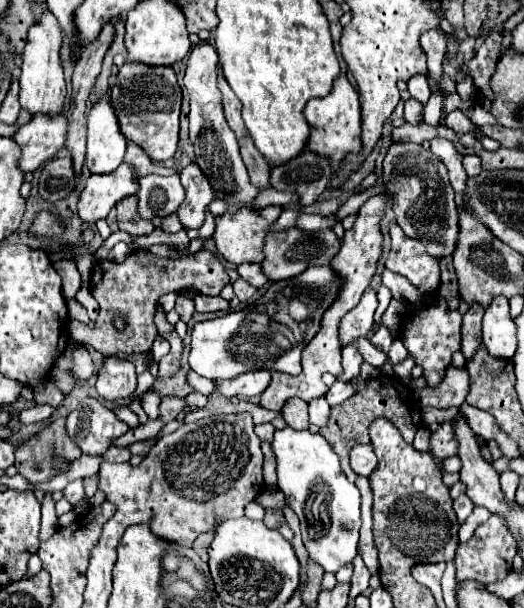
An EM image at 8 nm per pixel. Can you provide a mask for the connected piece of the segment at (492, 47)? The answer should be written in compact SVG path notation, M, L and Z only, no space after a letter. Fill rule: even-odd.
M492 31L484 43L478 47L476 55L470 61L464 61L458 65L456 71L456 81L464 81L470 77L474 81L474 89L480 97L492 101L492 89L490 89L490 79L496 71L496 63L500 59L500 49L502 49L502 33Z

